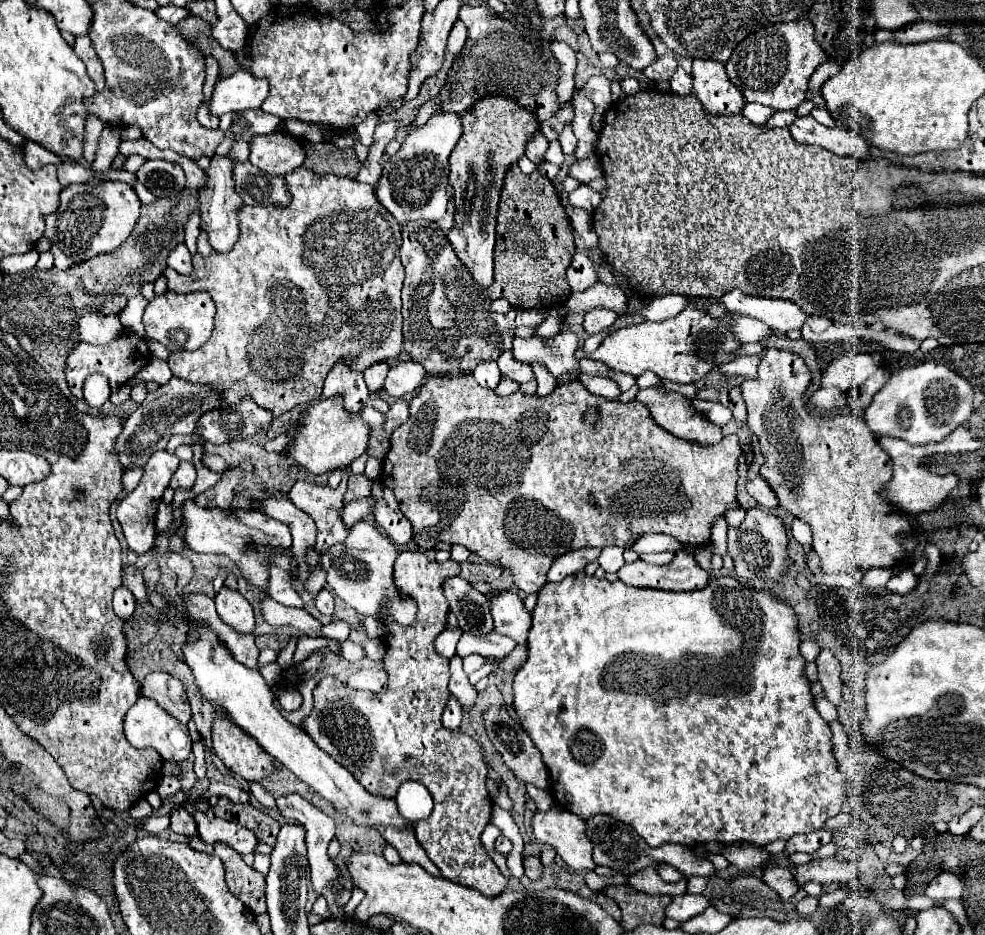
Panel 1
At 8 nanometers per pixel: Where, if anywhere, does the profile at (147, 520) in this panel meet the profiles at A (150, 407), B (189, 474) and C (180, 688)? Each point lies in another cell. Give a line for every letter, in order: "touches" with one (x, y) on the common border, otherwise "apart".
A: touches (152, 455)
B: touches (173, 472)
C: apart

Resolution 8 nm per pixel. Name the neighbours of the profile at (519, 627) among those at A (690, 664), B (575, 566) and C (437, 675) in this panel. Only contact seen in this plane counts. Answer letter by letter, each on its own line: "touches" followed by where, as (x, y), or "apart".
A: touches (529, 628)
B: apart
C: apart

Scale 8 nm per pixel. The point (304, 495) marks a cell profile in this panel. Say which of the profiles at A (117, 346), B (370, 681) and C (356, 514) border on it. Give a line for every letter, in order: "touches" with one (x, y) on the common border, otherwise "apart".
A: apart
B: apart
C: touches (341, 518)

